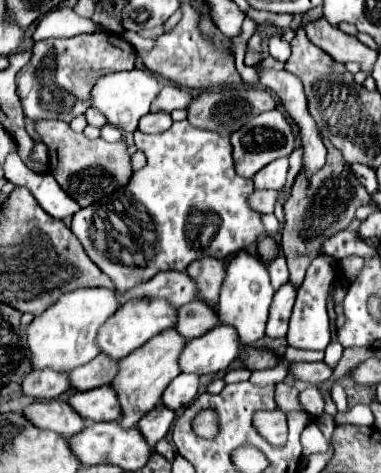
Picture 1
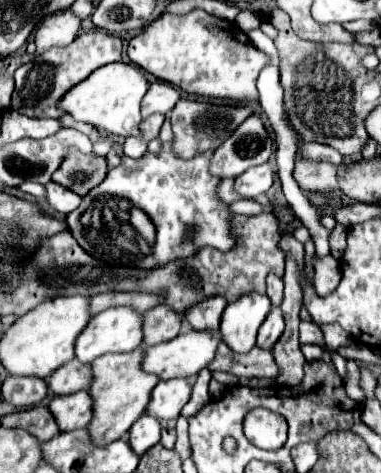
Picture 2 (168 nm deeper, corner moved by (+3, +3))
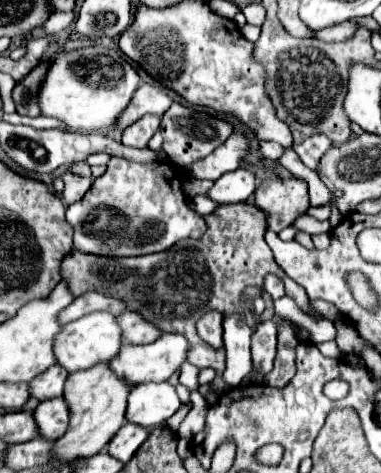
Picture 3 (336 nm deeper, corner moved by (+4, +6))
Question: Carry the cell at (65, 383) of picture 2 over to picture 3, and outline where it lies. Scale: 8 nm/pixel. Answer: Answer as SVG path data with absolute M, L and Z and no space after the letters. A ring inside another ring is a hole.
M52 365L50 369L46 369L46 373L40 373L38 377L34 377L34 381L28 383L30 397L34 397L38 401L62 397L66 377L68 377L66 369L62 369L60 365Z

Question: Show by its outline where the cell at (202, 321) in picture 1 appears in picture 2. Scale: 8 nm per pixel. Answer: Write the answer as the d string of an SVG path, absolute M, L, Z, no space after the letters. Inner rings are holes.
M167 304L157 306L153 310L145 312L145 322L143 322L143 344L155 346L161 342L173 340L183 328L183 314L175 312Z

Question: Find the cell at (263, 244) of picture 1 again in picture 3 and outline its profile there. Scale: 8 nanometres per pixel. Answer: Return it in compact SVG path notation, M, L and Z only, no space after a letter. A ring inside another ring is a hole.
M232 203L220 205L216 211L204 217L208 229L200 239L184 239L174 247L144 255L144 257L100 257L74 251L72 257L62 261L62 277L70 283L74 295L86 291L100 291L110 297L122 297L126 309L134 309L146 317L152 325L158 325L162 333L182 333L190 341L188 361L196 367L212 367L216 377L212 381L214 392L222 395L230 387L223 381L225 370L225 349L212 349L196 333L196 321L206 311L217 310L224 317L238 312L244 315L242 291L250 285L264 283L268 273L276 273L285 285L285 294L292 297L296 304L310 313L312 317L322 319L310 306L303 287L286 276L274 261L270 247L264 241L266 217L252 203Z

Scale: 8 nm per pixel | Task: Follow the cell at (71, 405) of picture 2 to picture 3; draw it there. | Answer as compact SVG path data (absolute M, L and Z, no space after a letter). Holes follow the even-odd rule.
M62 397L38 403L34 409L34 421L38 421L38 435L46 439L58 439L68 427L68 405Z

